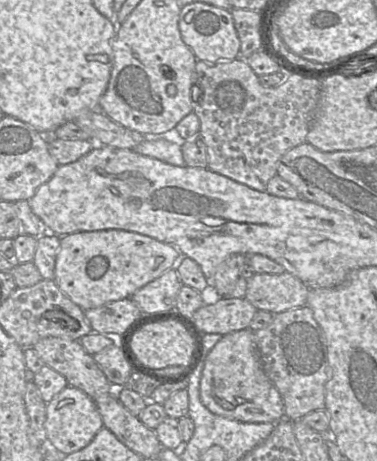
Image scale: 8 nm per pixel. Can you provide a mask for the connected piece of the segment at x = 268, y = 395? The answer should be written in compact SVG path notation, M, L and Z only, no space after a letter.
M244 329L223 335L208 353L200 381L200 400L212 413L249 423L274 423L285 419L285 406L277 388L266 375L254 332Z

